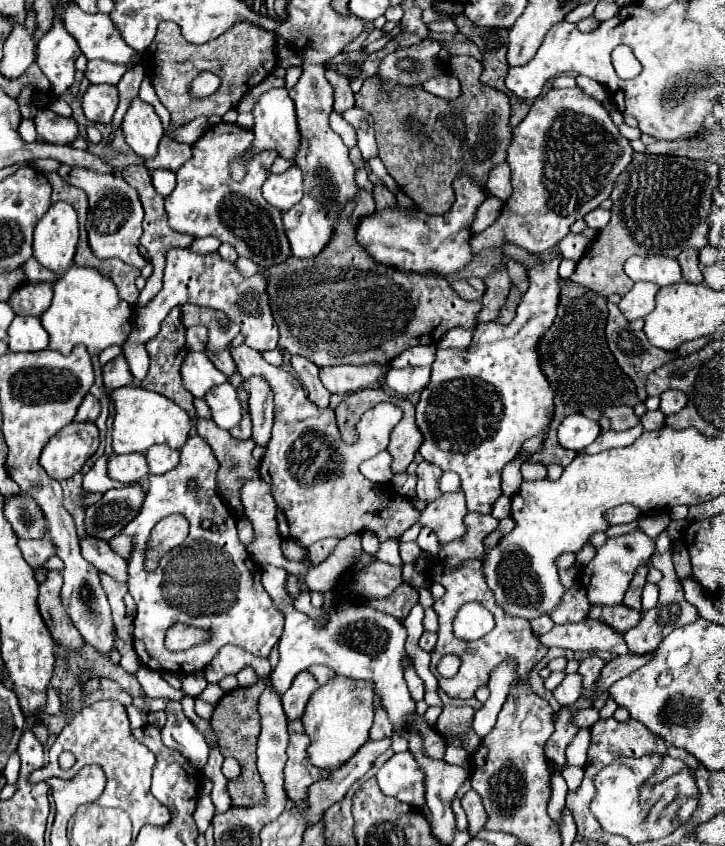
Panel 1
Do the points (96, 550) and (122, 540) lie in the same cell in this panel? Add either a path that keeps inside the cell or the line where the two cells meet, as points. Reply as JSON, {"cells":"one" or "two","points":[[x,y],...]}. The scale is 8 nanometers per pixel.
{"cells":"two","points":[[109,542],[110,548],[114,550],[115,553],[118,553],[120,556],[123,556],[126,560],[128,560]]}

